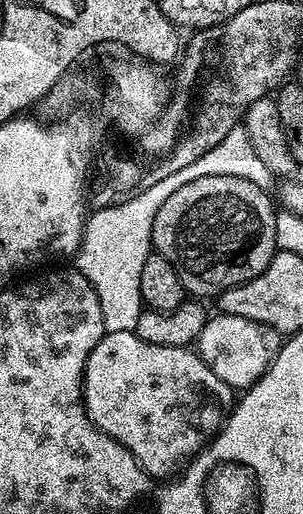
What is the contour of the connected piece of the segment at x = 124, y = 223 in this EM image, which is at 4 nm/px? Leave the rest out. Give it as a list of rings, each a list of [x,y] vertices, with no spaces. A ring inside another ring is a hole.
[[[240,124],[233,128],[233,132],[227,133],[221,140],[221,144],[217,144],[217,148],[209,148],[209,152],[205,152],[205,156],[197,156],[197,160],[193,160],[193,164],[180,168],[177,172],[172,172],[162,180],[142,187],[138,194],[132,194],[129,200],[125,200],[121,204],[99,206],[90,211],[83,228],[83,239],[73,255],[73,261],[75,261],[73,266],[74,269],[80,270],[85,276],[85,280],[89,280],[89,284],[93,284],[93,292],[97,292],[97,300],[101,304],[103,329],[106,333],[129,332],[130,330],[135,331],[137,328],[137,320],[145,309],[141,296],[141,268],[153,252],[151,245],[153,220],[157,216],[157,212],[161,212],[161,204],[165,204],[165,200],[169,200],[169,196],[173,196],[173,192],[177,192],[177,188],[189,184],[189,180],[201,180],[201,176],[241,176],[241,180],[249,180],[253,184],[257,184],[257,188],[265,191],[270,191],[273,186],[273,175],[269,172],[269,168],[265,168],[265,163],[257,157],[257,152],[253,152],[249,132],[245,132],[245,128]]]

